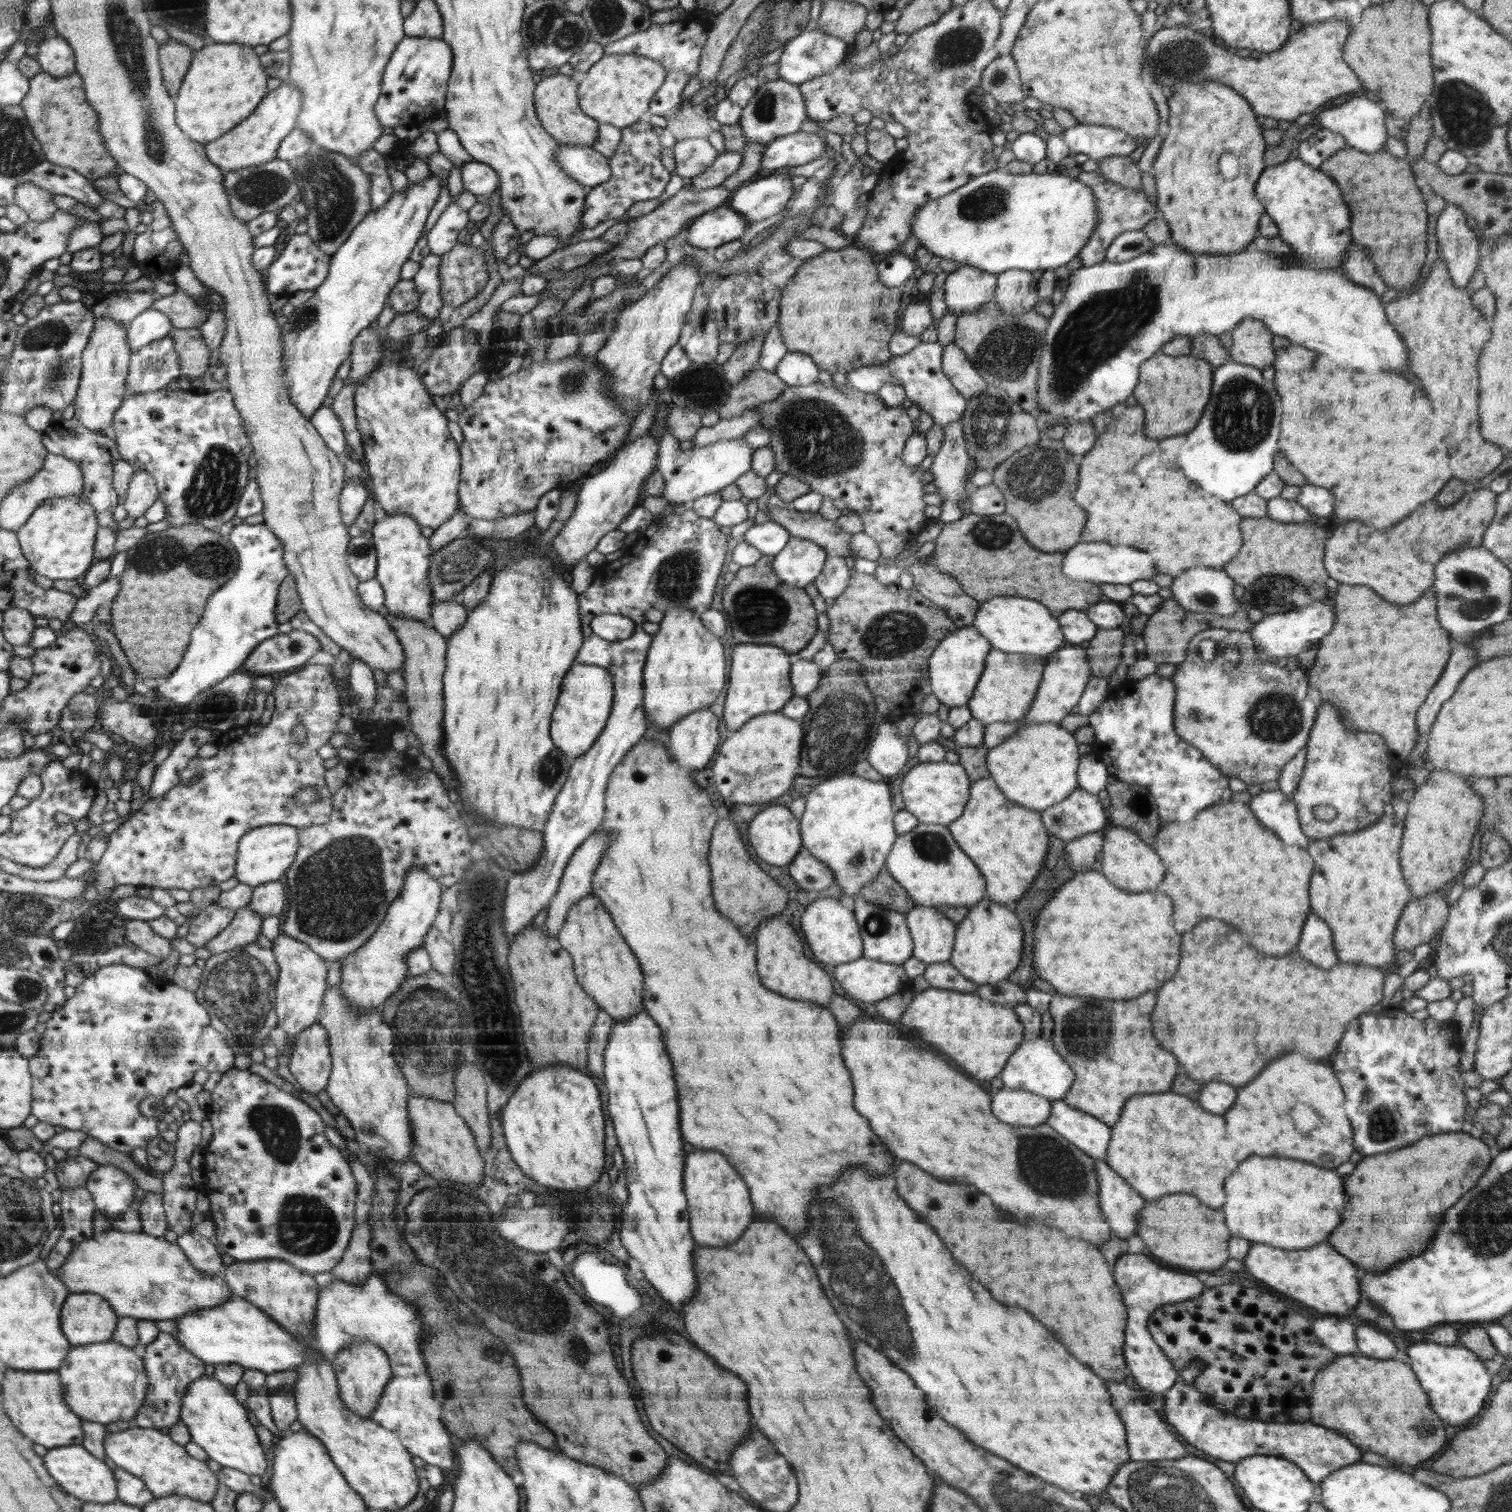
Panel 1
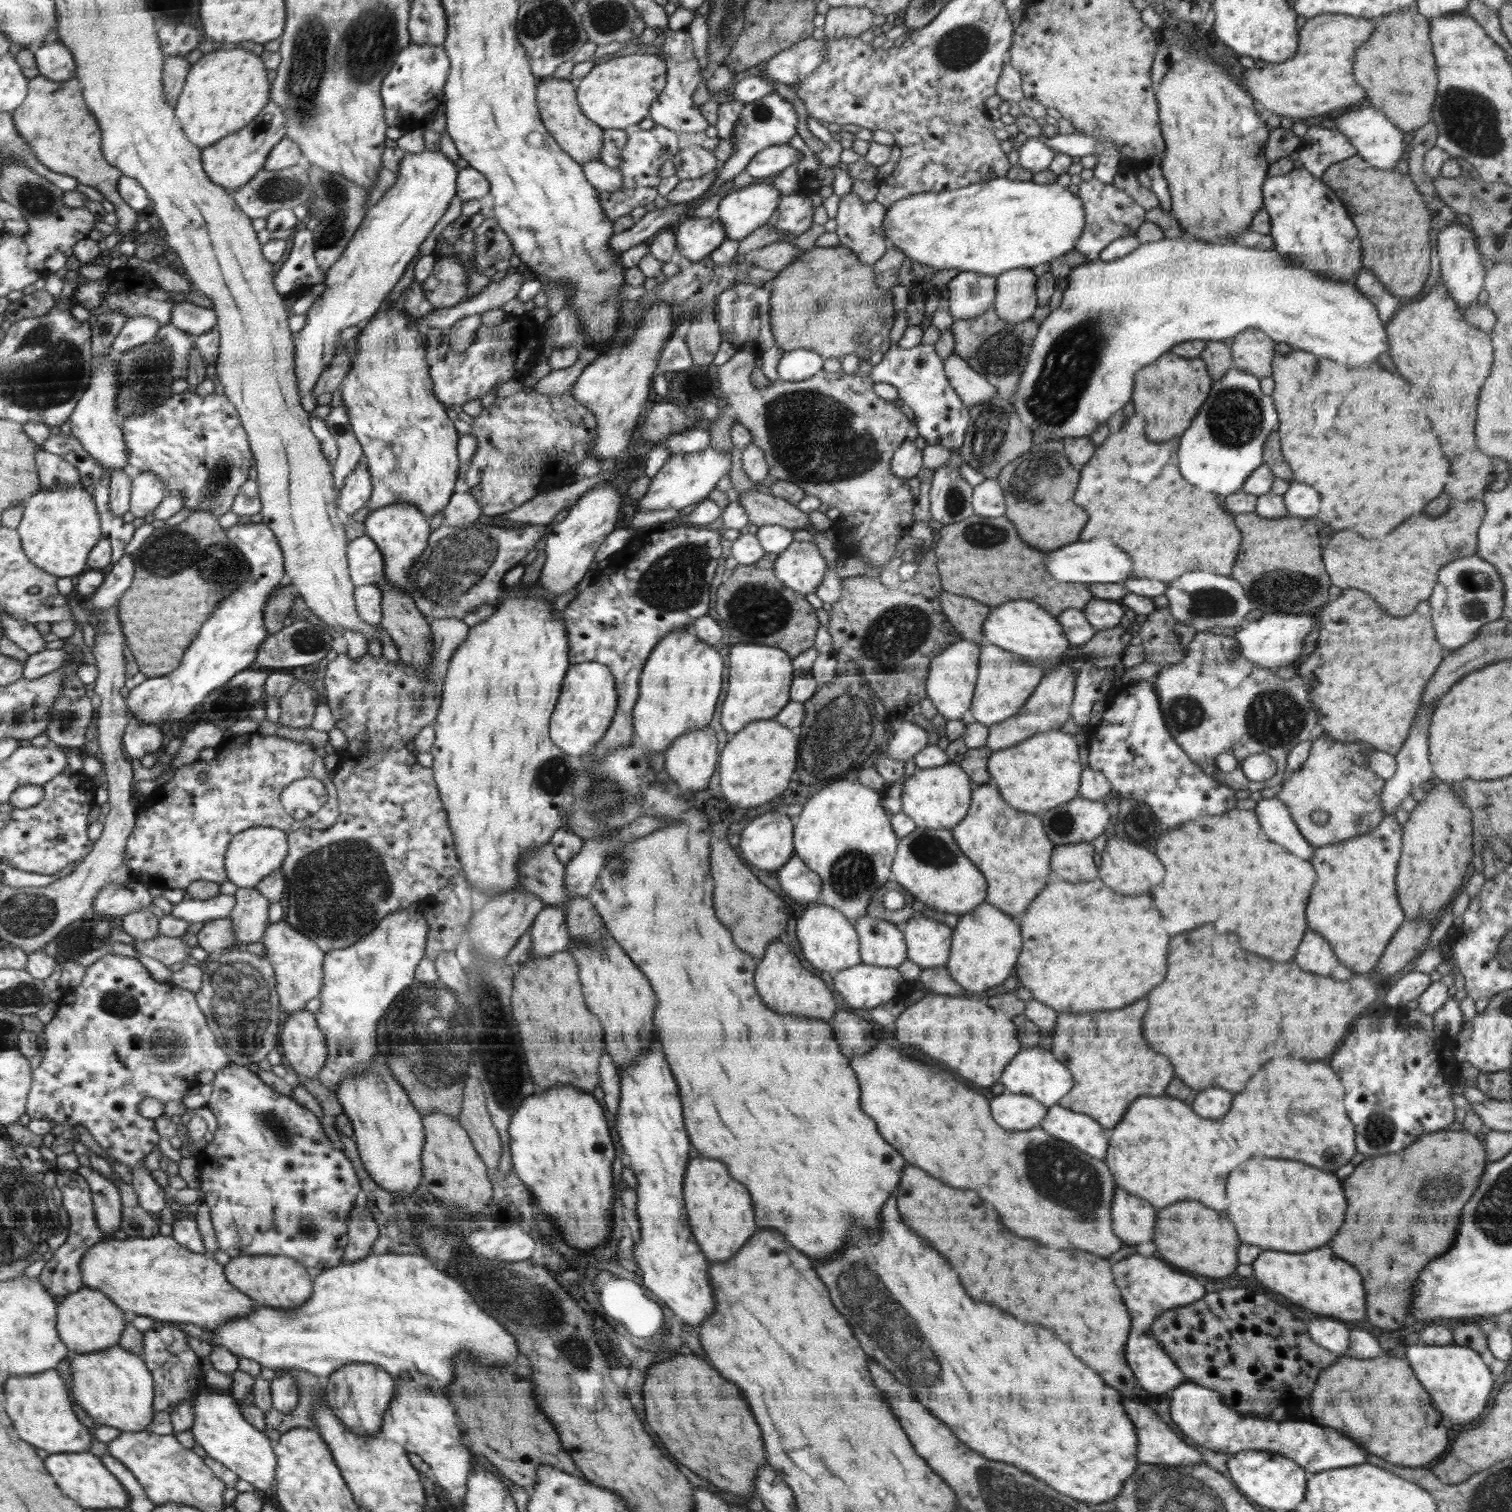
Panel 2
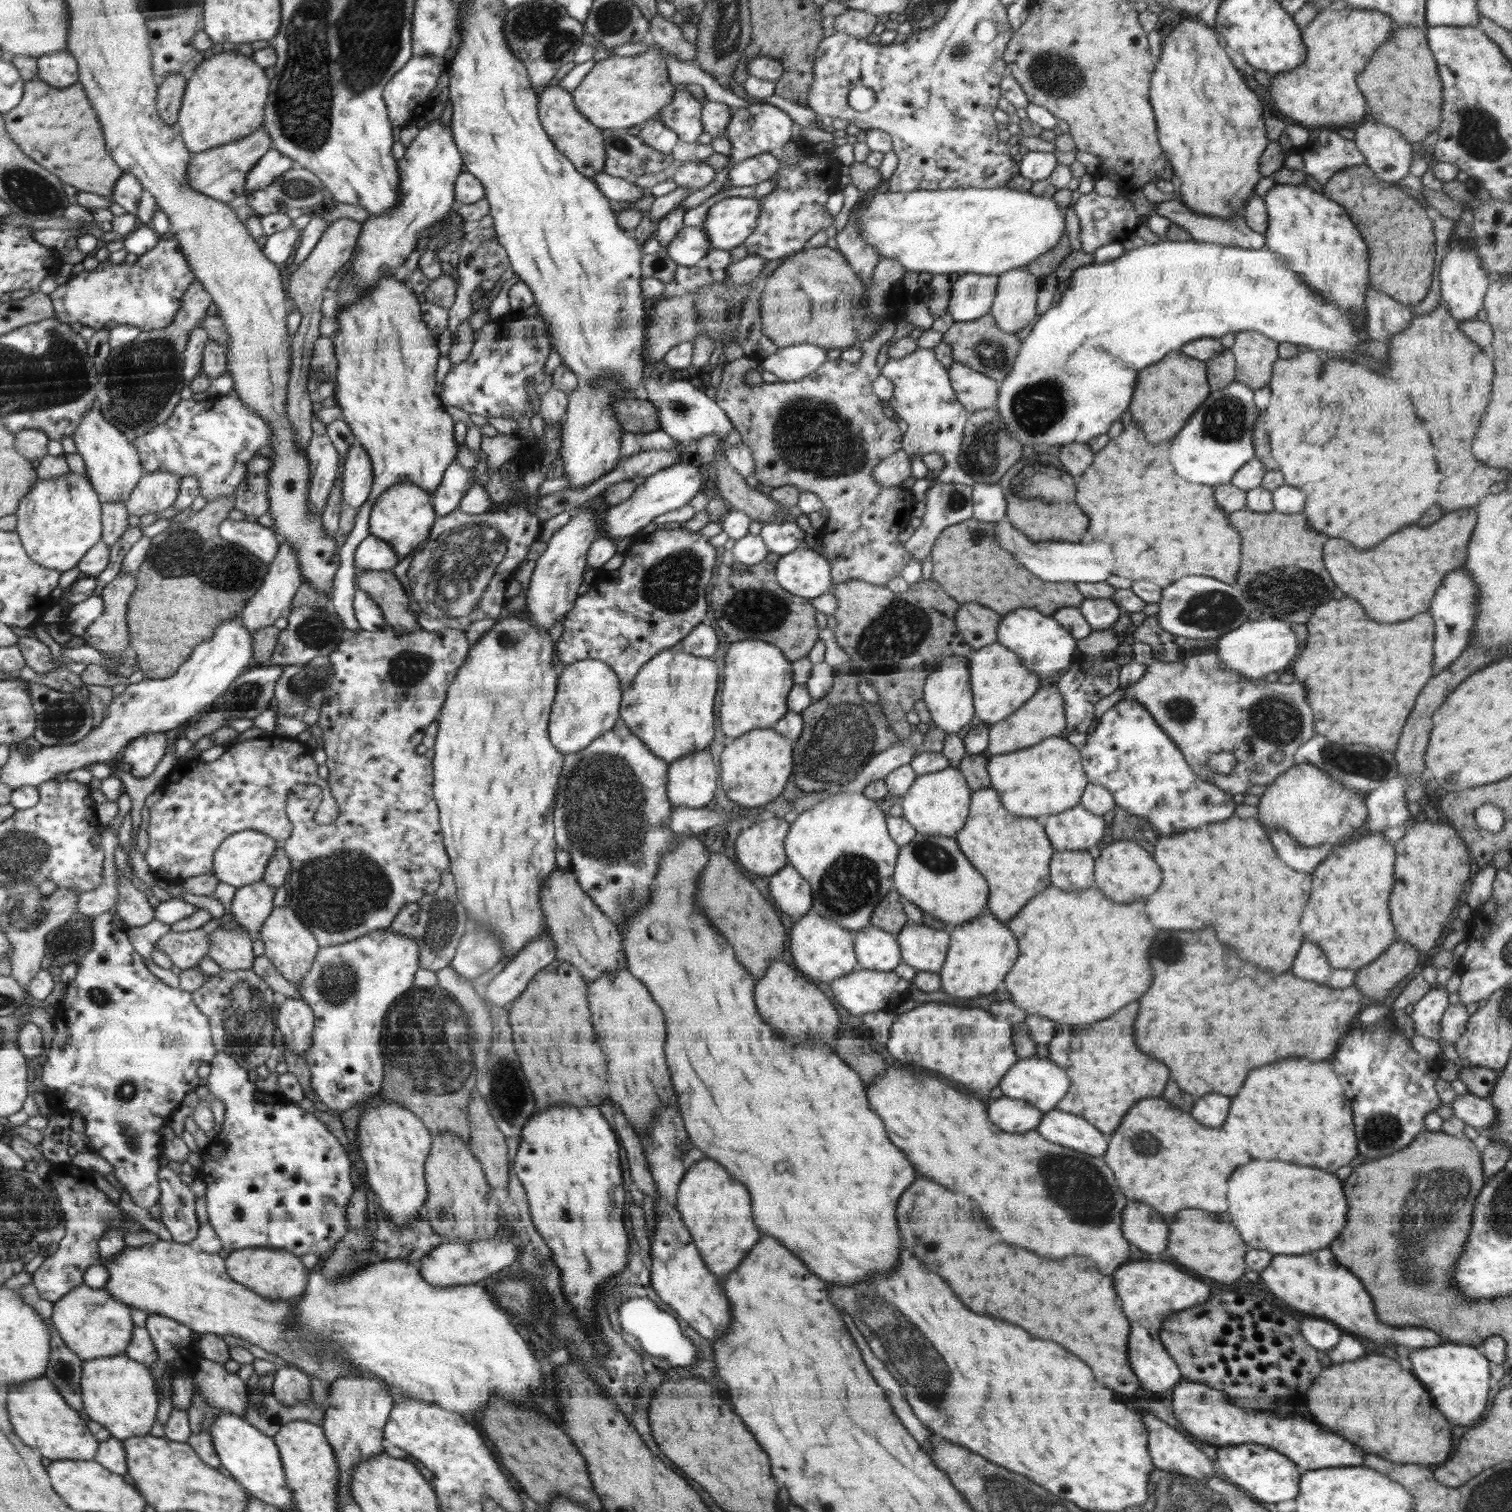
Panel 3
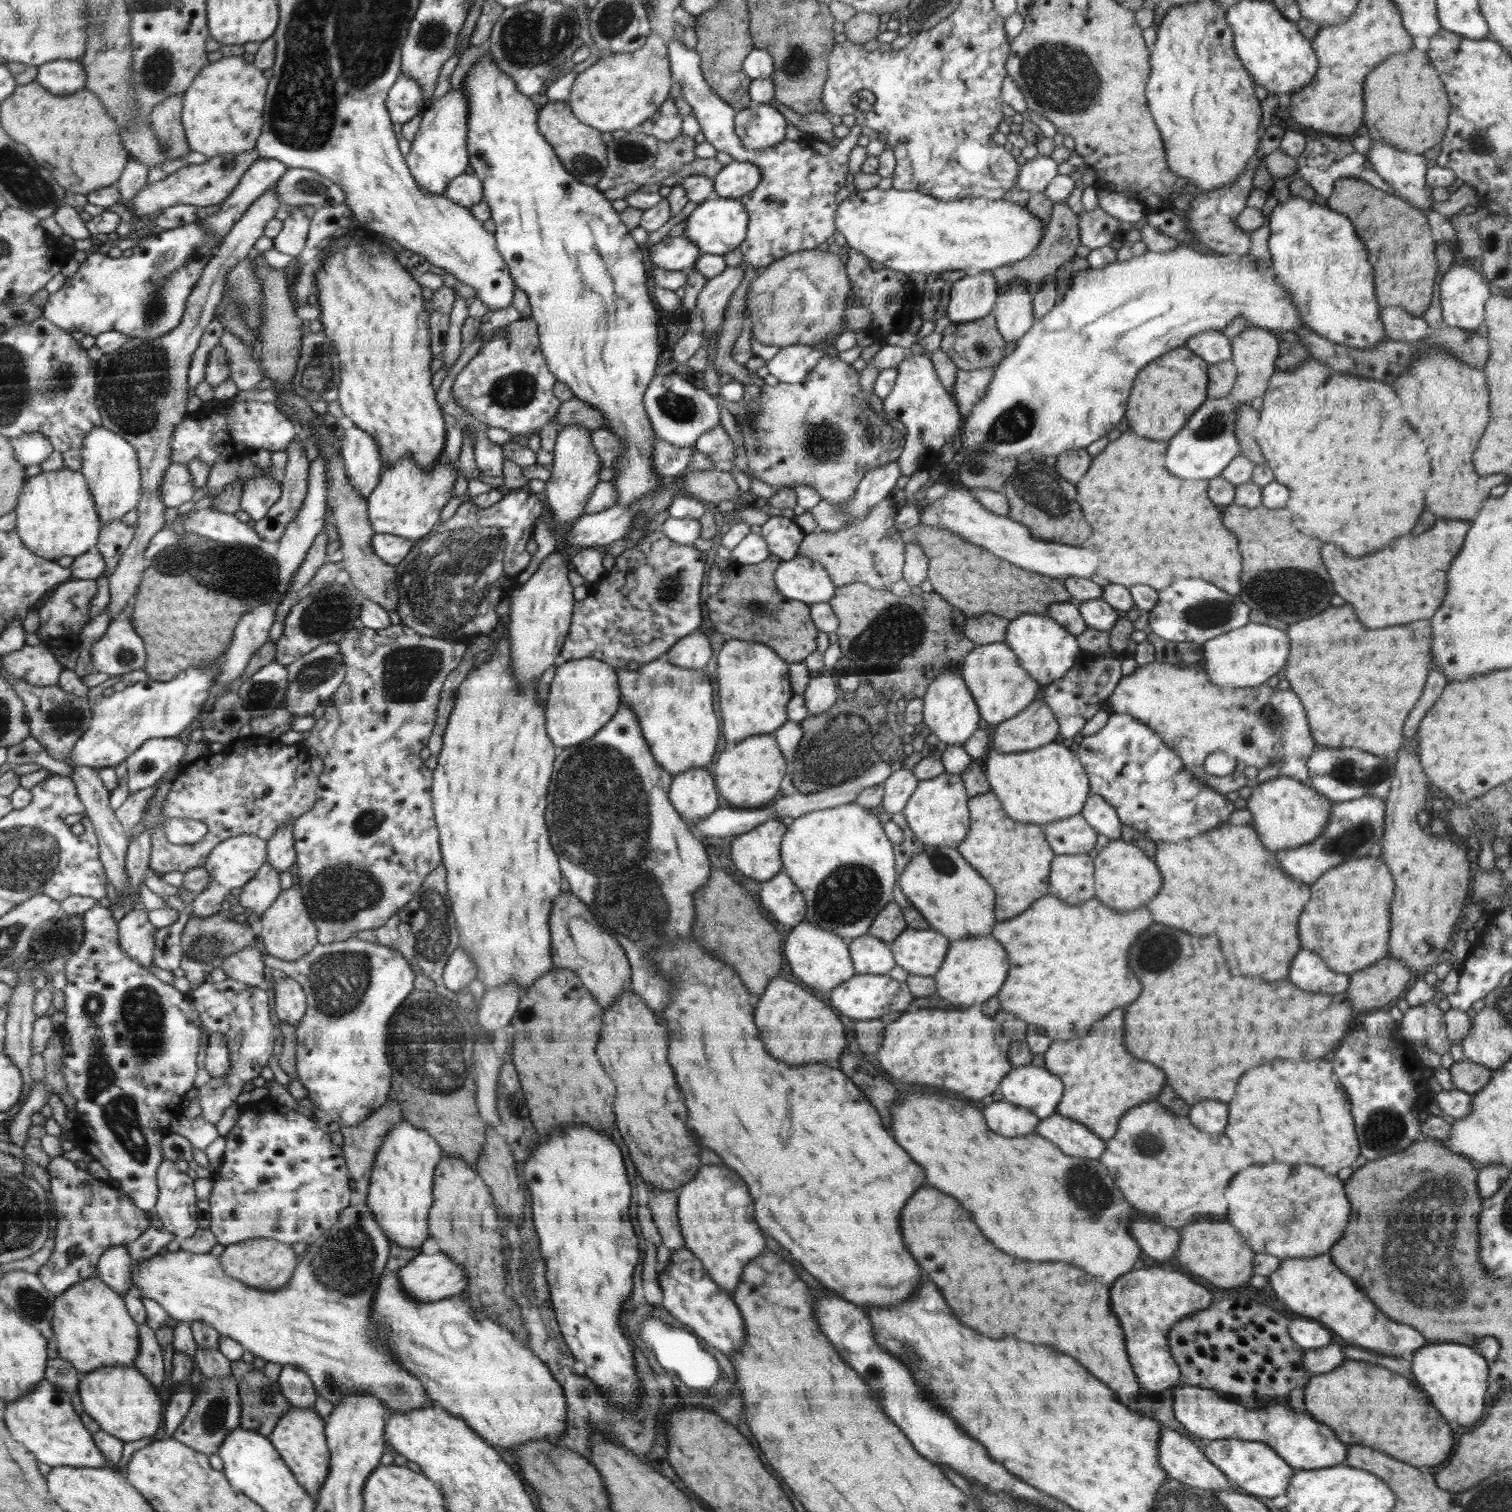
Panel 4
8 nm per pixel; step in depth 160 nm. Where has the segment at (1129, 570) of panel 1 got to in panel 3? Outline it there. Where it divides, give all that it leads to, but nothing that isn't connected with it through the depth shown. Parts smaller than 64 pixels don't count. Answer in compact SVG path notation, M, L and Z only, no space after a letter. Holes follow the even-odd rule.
M1004 520L996 521L995 534L996 542L1008 550L1024 568L1028 568L1032 574L1040 576L1047 582L1103 582L1110 576L1112 564L1114 564L1114 554L1112 546L1104 542L1090 542L1090 544L1072 544L1072 542L1030 542L1024 538L1020 530L1010 526Z

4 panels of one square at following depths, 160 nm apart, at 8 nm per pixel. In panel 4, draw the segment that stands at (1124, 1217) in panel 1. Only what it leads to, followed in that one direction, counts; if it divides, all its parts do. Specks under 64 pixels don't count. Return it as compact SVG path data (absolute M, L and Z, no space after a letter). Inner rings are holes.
M1134 1220L1131 1235L1141 1248L1141 1252L1156 1260L1166 1260L1174 1256L1180 1244L1180 1236L1174 1228L1164 1230L1158 1222Z

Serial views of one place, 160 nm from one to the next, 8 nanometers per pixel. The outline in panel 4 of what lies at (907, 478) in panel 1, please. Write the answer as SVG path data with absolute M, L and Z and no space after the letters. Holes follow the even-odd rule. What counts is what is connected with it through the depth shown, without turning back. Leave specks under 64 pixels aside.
M830 354L822 357L802 382L779 382L777 386L765 385L758 390L761 409L751 416L747 416L747 406L744 406L743 400L731 402L721 394L717 397L720 397L719 404L728 408L740 426L751 474L766 484L808 485L831 505L845 505L866 474L878 466L897 460L905 445L904 434L896 436L896 425L888 424L882 414L870 410L870 394L858 388L858 372L850 364ZM888 496L871 508L863 520L855 520L835 532L814 532L800 543L797 556L825 566L837 588L864 583L877 590L890 591L896 582L903 579L905 563L905 542L894 525L898 513L896 507L897 502Z

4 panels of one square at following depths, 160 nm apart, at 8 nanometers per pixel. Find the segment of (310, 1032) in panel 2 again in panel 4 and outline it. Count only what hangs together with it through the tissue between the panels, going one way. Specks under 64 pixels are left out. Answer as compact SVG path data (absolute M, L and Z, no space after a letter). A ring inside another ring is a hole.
M286 977L273 983L274 987L274 1010L280 1021L286 1021L294 1028L302 1021L307 1012L307 999L303 987L293 978Z

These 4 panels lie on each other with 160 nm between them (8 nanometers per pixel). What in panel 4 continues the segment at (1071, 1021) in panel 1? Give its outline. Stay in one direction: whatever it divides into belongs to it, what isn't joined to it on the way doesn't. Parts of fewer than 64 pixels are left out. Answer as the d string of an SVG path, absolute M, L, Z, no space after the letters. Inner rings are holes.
M1118 1008L1103 1016L1084 1038L1053 1041L1044 1053L1046 1070L1059 1077L1064 1086L1057 1113L1080 1122L1105 1141L1112 1138L1118 1120L1126 1110L1154 1100L1166 1082L1160 1068L1140 1064L1124 1050L1124 1010L1126 1008Z

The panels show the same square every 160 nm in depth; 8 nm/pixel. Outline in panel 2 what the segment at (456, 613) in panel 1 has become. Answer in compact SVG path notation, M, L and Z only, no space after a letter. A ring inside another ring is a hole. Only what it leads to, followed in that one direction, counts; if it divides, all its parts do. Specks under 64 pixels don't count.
M435 619L430 623L435 649L428 672L404 666L400 661L389 662L383 656L374 658L368 653L356 662L346 654L339 654L329 661L325 672L326 704L334 716L336 729L344 732L348 742L346 748L336 751L339 763L334 770L333 783L338 790L339 818L324 830L305 828L291 832L287 836L290 852L281 867L288 897L285 919L296 932L310 938L325 953L354 945L374 932L384 917L412 906L417 899L437 896L448 881L463 870L434 780L434 770L420 762L420 754L412 750L412 742L438 717L448 663L460 644L467 640L471 629L458 619Z

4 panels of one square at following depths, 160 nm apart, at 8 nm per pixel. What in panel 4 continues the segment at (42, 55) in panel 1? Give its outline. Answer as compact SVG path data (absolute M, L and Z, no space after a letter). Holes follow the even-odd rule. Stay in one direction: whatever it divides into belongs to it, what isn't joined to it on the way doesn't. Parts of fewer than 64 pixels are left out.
M61 58L38 66L36 81L52 94L67 96L86 88L87 77L82 63Z

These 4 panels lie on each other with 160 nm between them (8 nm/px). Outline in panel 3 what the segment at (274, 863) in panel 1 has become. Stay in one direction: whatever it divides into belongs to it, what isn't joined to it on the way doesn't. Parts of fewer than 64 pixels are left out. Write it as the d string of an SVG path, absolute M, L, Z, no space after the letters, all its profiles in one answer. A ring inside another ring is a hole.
M243 830L240 831L240 834L231 835L232 838L228 838L228 842L224 842L224 846L219 846L218 852L214 856L213 874L215 877L219 882L226 882L237 889L251 885L253 882L262 881L267 872L267 866L281 843L271 835L256 830Z

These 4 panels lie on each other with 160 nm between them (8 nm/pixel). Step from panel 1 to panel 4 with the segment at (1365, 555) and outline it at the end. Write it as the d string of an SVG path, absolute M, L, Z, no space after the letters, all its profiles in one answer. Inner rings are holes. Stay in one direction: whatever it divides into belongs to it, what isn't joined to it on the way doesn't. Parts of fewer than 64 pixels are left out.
M1444 520L1420 536L1396 538L1384 546L1384 550L1362 560L1350 560L1340 548L1326 544L1322 548L1322 560L1334 580L1334 590L1354 606L1358 620L1366 628L1430 619L1446 596L1447 574L1465 542L1470 525L1468 520Z

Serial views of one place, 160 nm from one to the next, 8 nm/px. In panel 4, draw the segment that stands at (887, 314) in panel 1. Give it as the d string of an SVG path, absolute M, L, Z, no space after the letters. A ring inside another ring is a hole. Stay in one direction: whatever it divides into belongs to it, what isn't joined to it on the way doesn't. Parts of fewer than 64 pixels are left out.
M818 249L801 253L793 253L780 258L772 265L765 267L764 272L751 282L746 295L746 304L750 309L753 338L763 345L782 347L790 345L814 345L830 339L838 339L846 331L842 328L846 294L851 290L848 286L846 268L840 262L840 255L821 252Z

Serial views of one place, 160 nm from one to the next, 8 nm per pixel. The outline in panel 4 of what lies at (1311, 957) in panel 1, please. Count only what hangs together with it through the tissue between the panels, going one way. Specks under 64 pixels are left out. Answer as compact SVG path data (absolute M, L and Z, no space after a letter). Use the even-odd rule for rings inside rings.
M1302 950L1292 962L1290 968L1290 982L1308 992L1322 992L1322 994L1340 994L1345 992L1350 984L1348 974L1332 972L1326 968L1324 960L1316 954Z

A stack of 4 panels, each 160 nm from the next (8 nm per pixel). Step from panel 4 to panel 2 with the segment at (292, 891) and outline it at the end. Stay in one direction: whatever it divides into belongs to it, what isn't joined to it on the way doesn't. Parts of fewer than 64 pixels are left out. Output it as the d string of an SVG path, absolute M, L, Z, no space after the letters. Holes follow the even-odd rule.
M286 919L267 926L262 944L266 948L266 958L275 969L275 988L280 993L280 1004L286 1011L286 1016L299 1012L305 1008L306 1002L318 997L322 992L323 962L326 960L326 953L310 938L296 932Z

